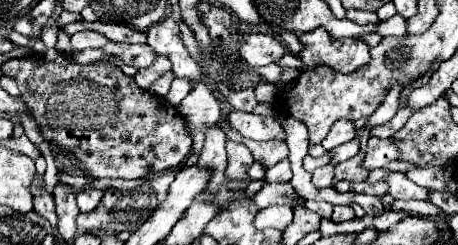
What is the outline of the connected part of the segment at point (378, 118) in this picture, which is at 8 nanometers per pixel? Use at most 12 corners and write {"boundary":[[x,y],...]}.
{"boundary":[[392,86],[366,128],[390,120],[398,112],[398,96],[406,88]]}

